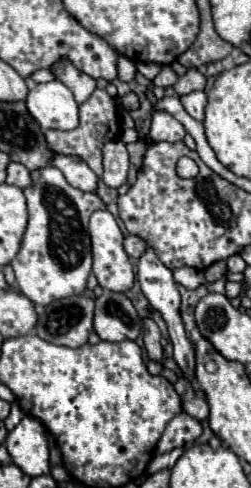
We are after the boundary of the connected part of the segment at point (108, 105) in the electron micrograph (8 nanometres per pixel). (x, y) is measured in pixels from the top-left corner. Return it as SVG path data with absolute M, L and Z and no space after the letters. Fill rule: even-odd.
M96 88L94 94L80 106L80 124L76 130L62 132L62 130L46 130L46 140L50 142L50 148L56 154L64 156L78 156L82 158L98 176L102 176L102 146L106 142L118 140L122 122L120 122L120 110L138 110L140 98L130 92L126 96L110 96L106 90Z

